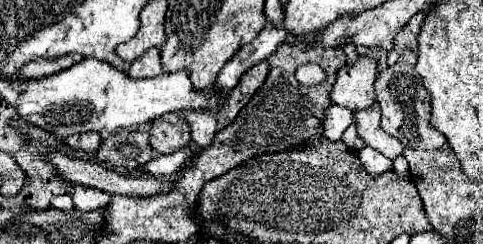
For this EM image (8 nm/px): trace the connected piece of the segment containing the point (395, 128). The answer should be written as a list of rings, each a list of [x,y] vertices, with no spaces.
[[[404,48],[400,52],[398,62],[378,74],[374,88],[378,94],[378,104],[382,108],[380,124],[388,134],[396,136],[408,148],[436,150],[446,144],[446,136],[442,132],[434,130],[434,126],[430,126],[432,102],[430,102],[428,90],[424,90],[424,86],[422,86],[422,78],[418,78],[418,72],[414,70],[414,62],[416,62],[416,54],[408,48]]]

